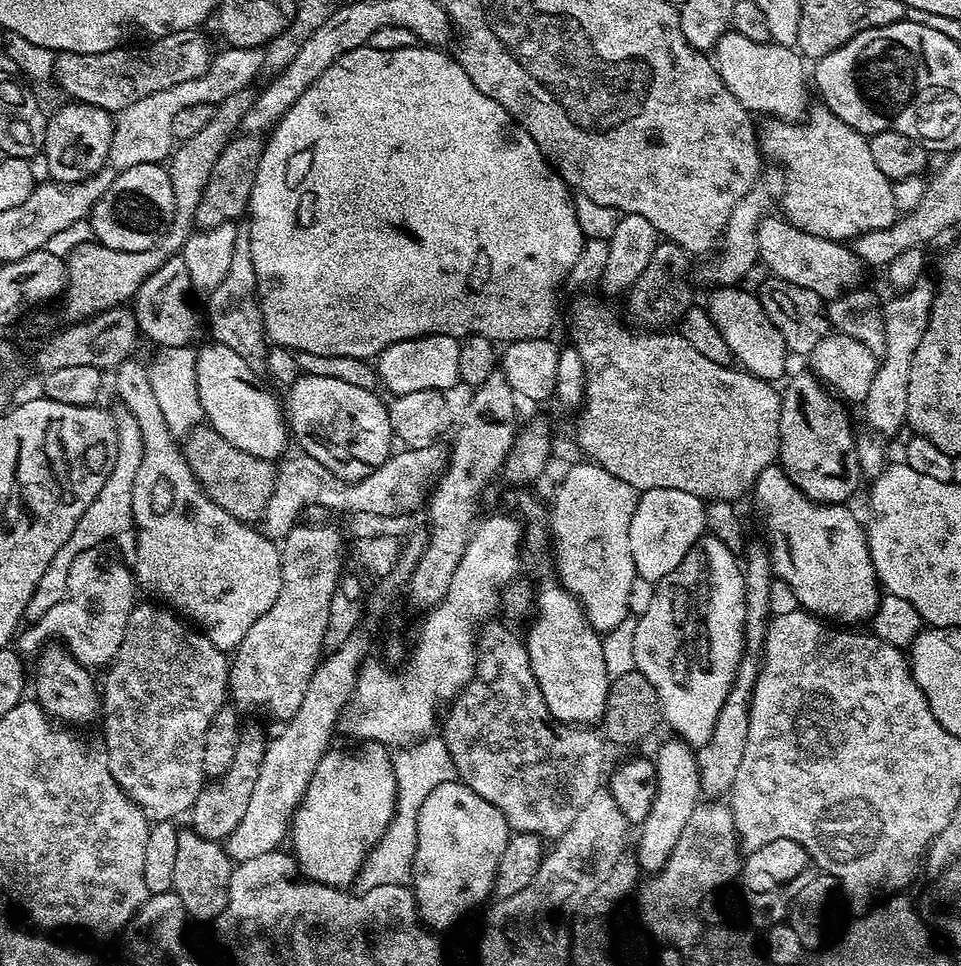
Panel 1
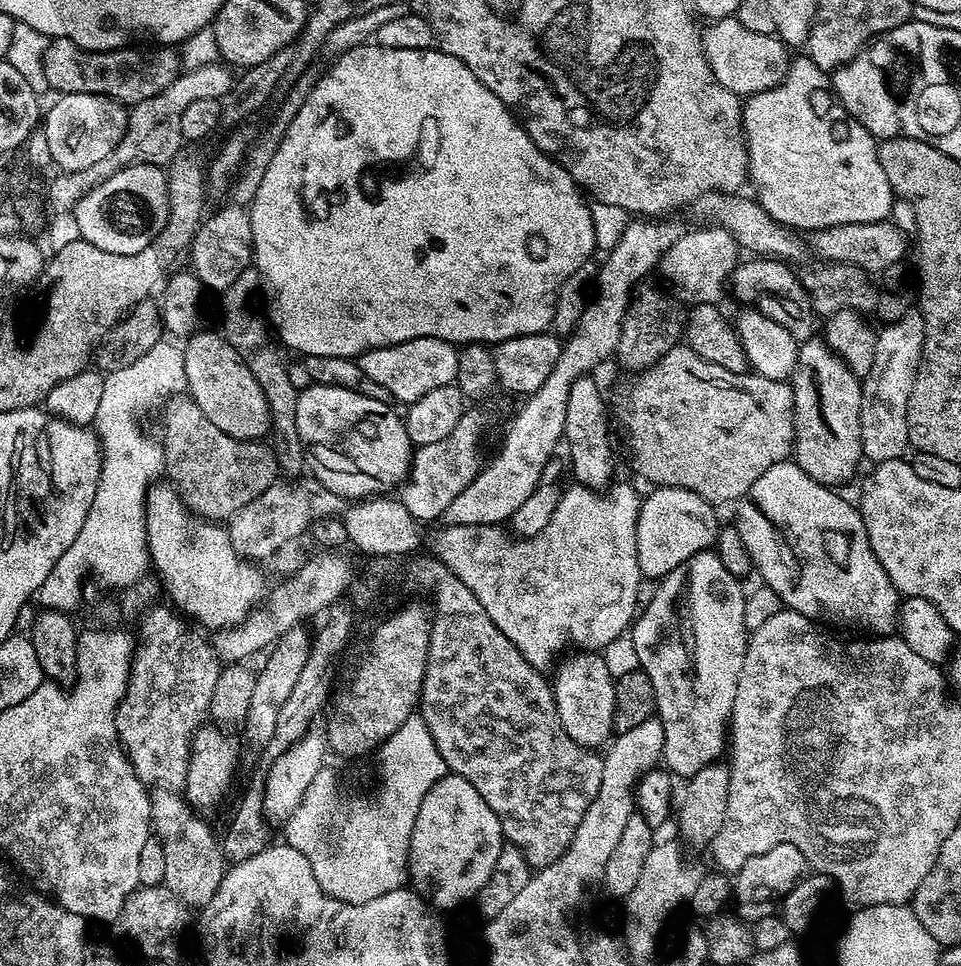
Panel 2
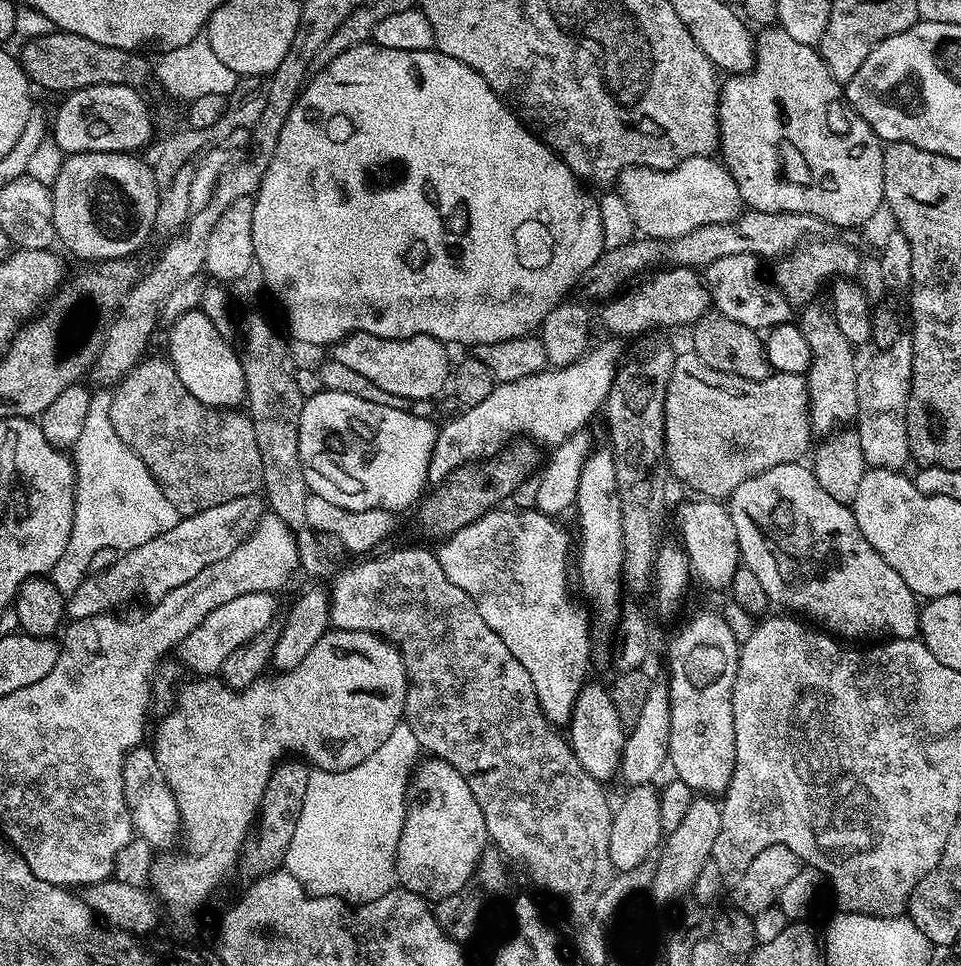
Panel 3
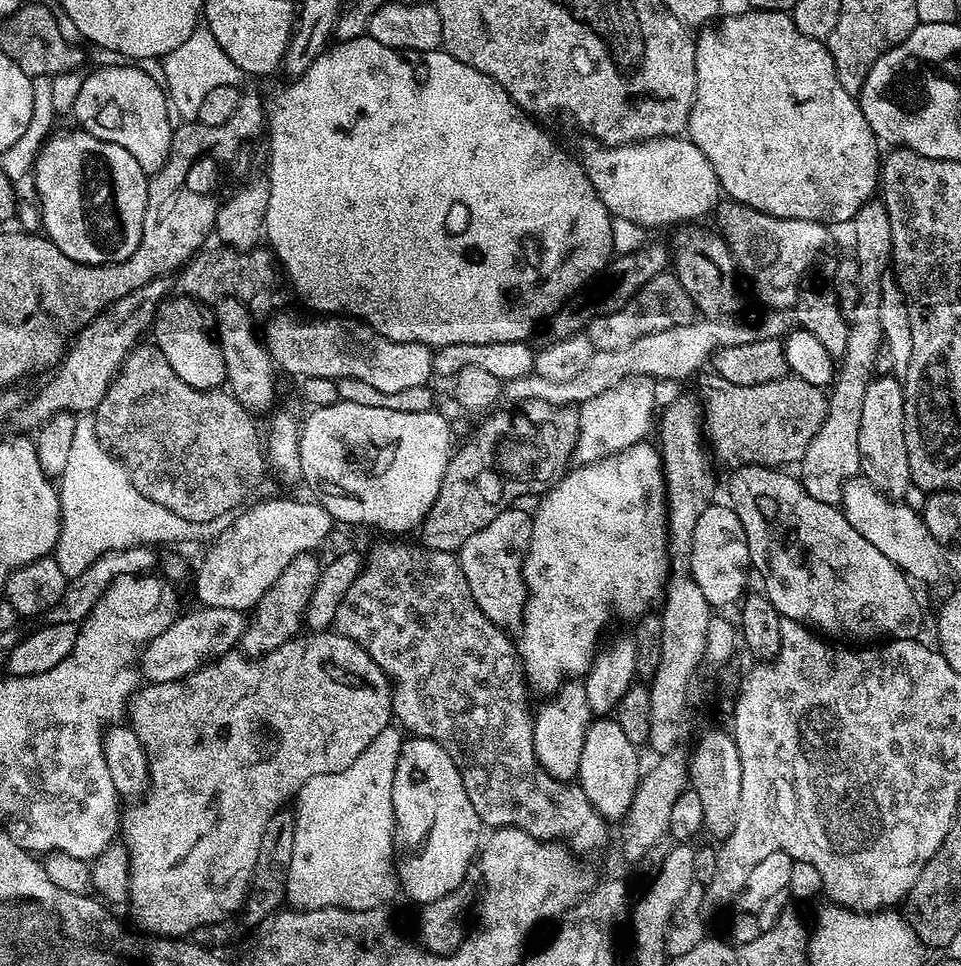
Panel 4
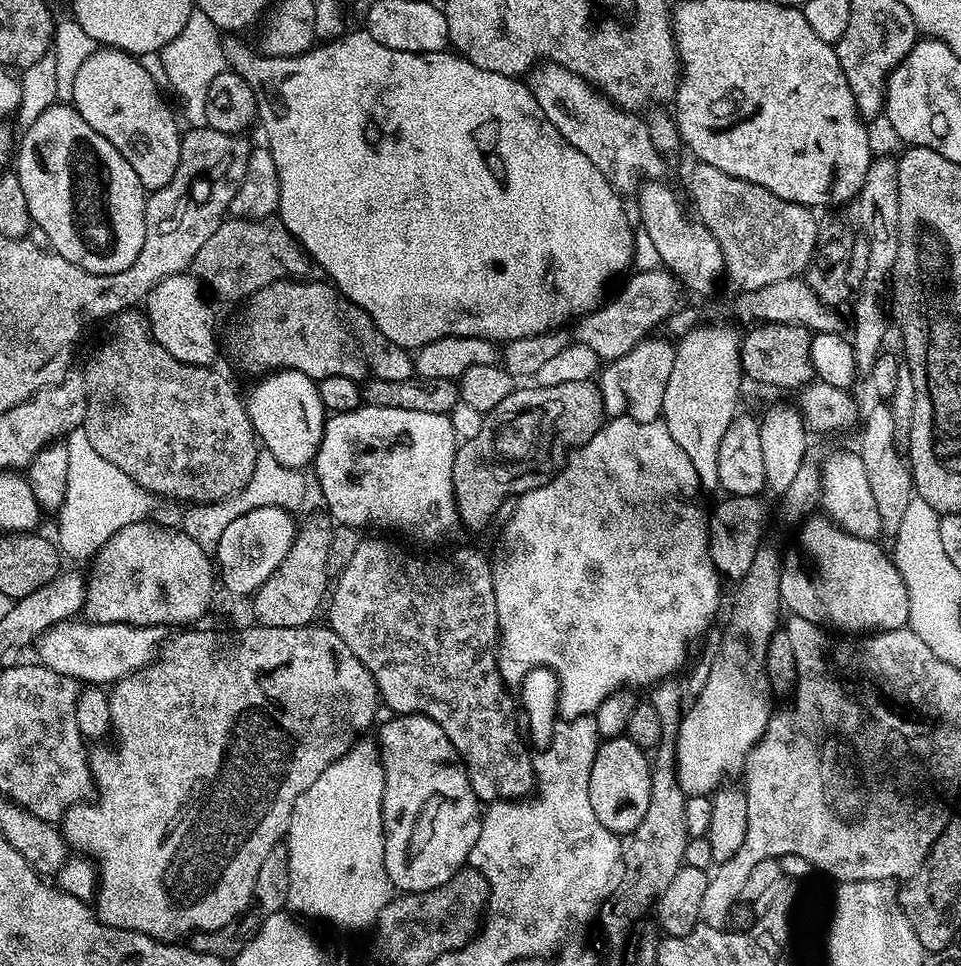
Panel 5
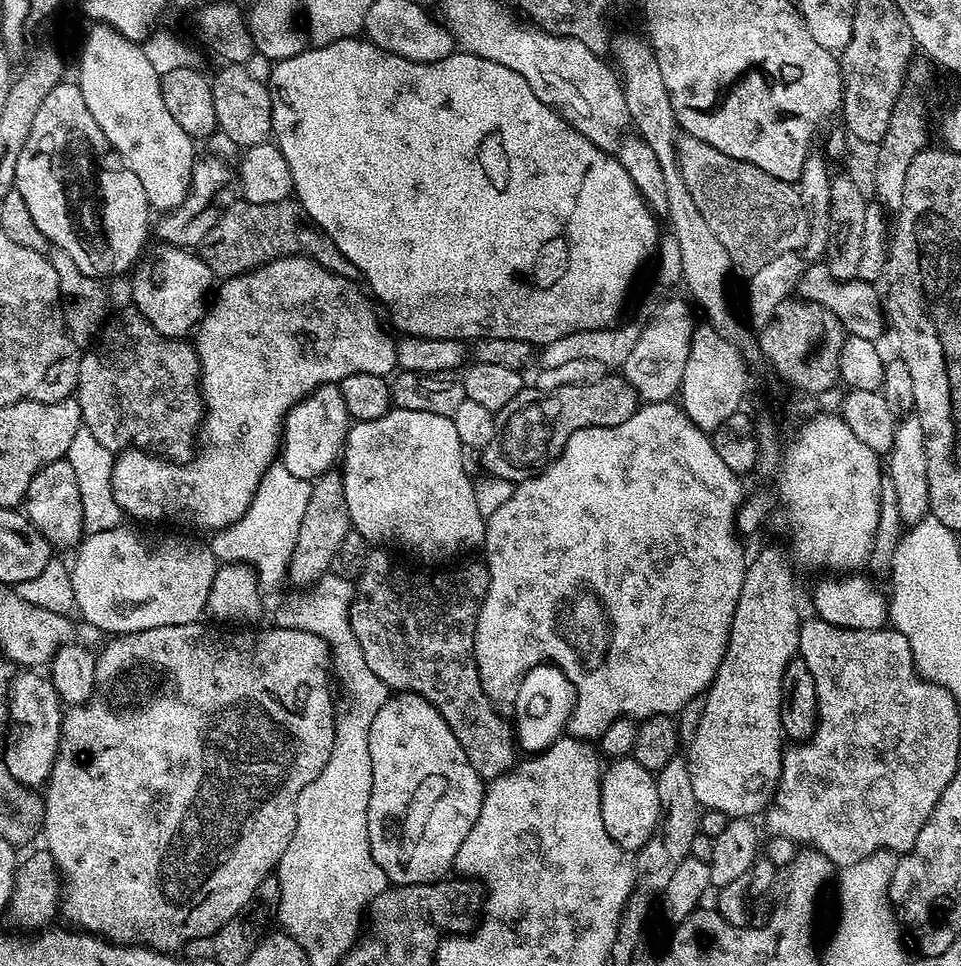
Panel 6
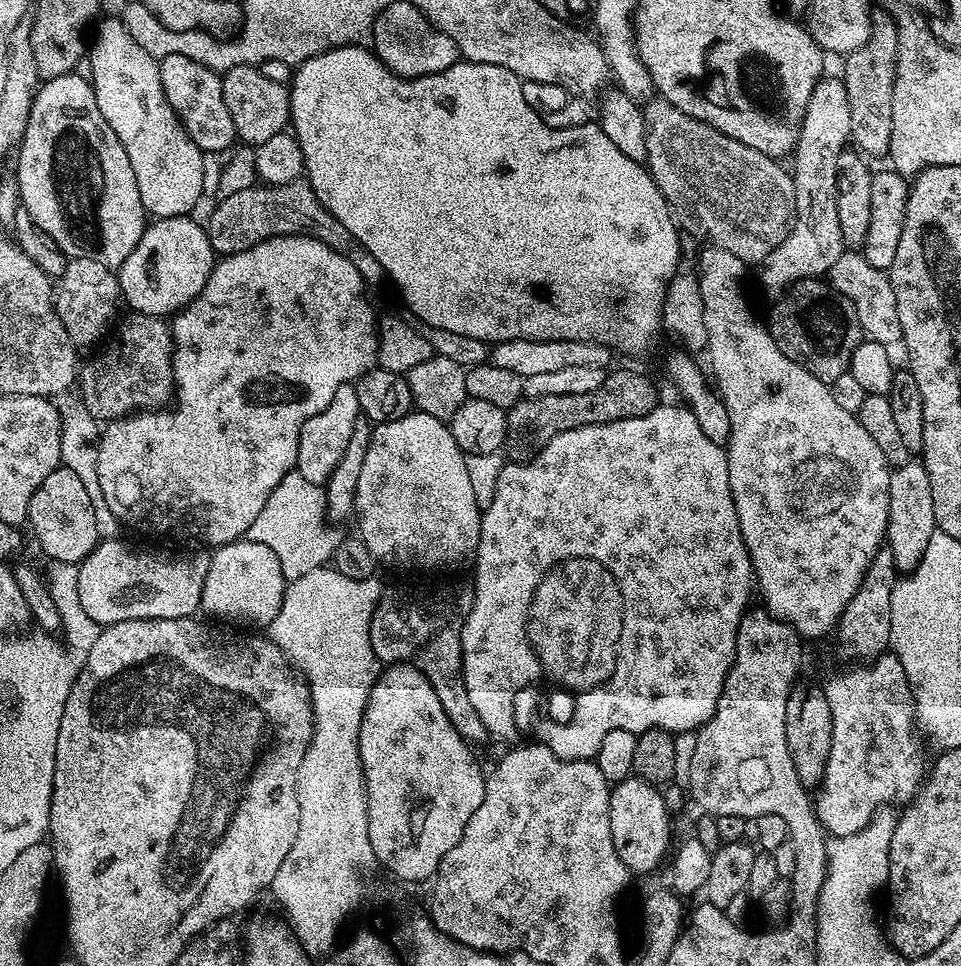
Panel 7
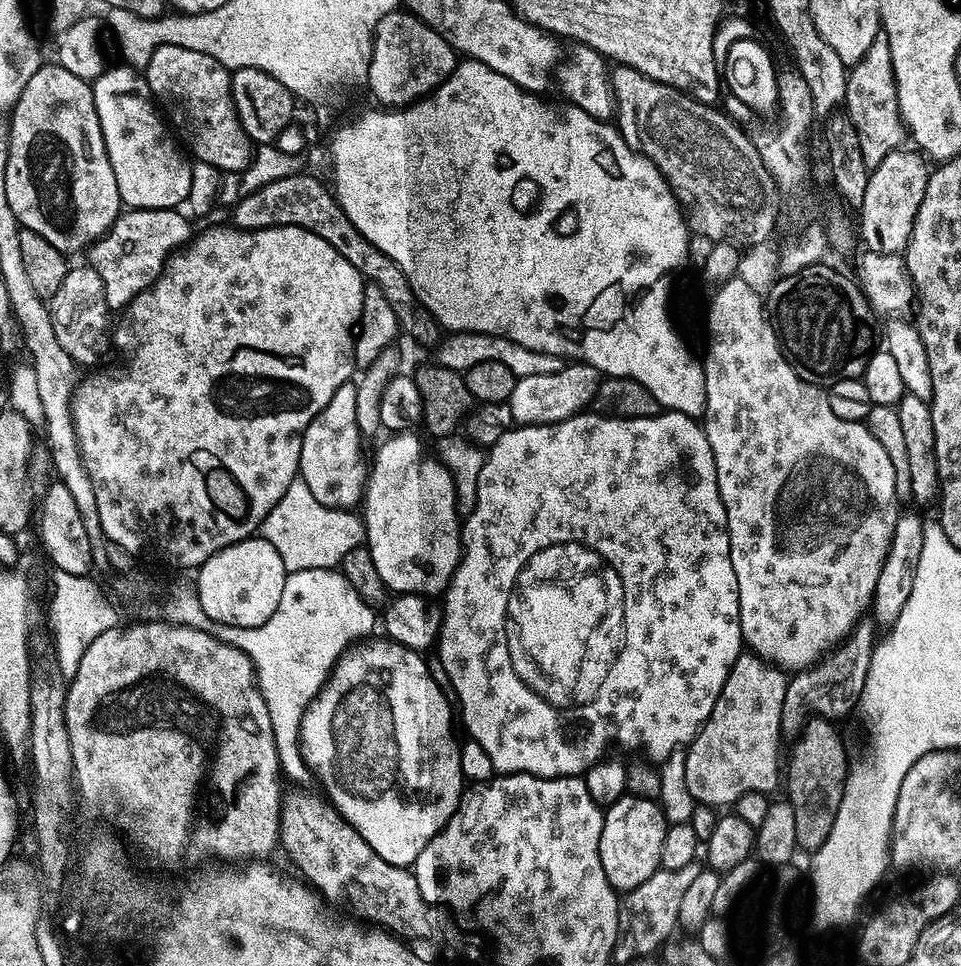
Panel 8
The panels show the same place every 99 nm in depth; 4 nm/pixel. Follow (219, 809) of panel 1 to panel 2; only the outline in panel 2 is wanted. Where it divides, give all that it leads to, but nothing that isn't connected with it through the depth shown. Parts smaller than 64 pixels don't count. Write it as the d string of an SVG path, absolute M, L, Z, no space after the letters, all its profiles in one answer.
M299 625L282 634L269 651L268 655L270 656L267 658L263 670L257 671L254 692L250 698L246 717L242 721L244 736L254 748L262 750L267 747L277 728L278 710L285 704L287 698L290 698L291 691L294 690L294 685L298 682L298 676L302 674L302 669L306 666L311 635L304 629L305 627Z

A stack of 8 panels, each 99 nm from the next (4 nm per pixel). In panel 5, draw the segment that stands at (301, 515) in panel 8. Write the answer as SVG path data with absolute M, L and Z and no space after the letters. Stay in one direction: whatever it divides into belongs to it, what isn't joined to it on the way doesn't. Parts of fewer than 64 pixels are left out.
M259 451L255 460L254 474L250 476L250 482L242 490L235 492L230 498L219 500L217 503L187 507L184 510L186 512L182 523L180 523L180 528L206 553L215 553L223 531L234 518L240 518L242 514L258 508L297 511L296 508L303 504L306 496L306 480L303 476L304 474L299 469L282 466L269 452Z

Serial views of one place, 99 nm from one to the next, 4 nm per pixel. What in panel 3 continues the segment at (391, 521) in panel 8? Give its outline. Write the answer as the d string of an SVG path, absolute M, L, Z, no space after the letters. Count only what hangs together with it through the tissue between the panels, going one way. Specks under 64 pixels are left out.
M321 390L305 399L301 425L298 426L298 454L308 491L346 510L384 508L390 513L399 513L399 508L415 505L425 495L430 454L434 450L437 431L437 425L432 425L424 416L415 416L408 408L394 410L394 406L378 406L378 402L366 402L366 398L354 394Z

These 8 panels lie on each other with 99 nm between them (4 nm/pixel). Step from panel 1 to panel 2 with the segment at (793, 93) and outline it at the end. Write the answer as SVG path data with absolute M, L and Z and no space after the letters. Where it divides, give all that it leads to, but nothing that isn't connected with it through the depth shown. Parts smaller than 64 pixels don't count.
M734 16L713 21L707 26L701 33L703 50L710 62L711 72L722 86L741 98L747 98L783 83L790 55L779 37L752 32Z

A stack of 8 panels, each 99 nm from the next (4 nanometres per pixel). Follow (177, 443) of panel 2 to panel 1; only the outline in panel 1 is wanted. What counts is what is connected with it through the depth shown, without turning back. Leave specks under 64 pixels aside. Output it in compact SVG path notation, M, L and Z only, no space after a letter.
M210 426L196 428L185 440L182 440L182 451L192 473L196 475L196 481L204 488L204 493L213 500L222 510L226 510L234 518L245 522L256 522L264 515L264 507L272 493L272 487L276 481L276 468L273 461L263 460L254 454L246 454L246 450L238 450L222 434L218 434Z

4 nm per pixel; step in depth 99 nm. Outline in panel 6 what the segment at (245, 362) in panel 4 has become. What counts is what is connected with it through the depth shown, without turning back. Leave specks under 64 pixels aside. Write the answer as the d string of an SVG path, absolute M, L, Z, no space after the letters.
M324 384L320 388L315 388L286 414L279 459L295 478L312 482L317 476L329 471L335 465L332 464L335 460L337 463L349 427L350 417L346 404L342 402L339 384Z

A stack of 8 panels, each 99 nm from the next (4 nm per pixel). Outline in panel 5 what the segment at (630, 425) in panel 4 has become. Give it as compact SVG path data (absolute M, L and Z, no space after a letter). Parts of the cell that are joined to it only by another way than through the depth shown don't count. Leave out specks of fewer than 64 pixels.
M657 338L639 343L634 350L611 361L598 378L605 411L614 416L628 416L636 421L652 421L662 413L664 392L672 371L675 347Z

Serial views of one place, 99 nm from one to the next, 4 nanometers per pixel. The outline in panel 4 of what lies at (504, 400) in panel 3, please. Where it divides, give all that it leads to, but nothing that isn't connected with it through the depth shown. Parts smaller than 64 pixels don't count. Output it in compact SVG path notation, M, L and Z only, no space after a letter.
M764 310L757 320L747 324L741 318L694 318L689 324L670 326L670 330L658 330L654 334L646 334L622 350L593 351L590 362L586 362L574 378L566 378L566 382L550 382L550 378L538 375L523 376L507 381L502 388L502 396L506 401L541 400L561 406L579 406L590 398L595 398L603 391L610 390L630 375L648 375L664 380L680 380L691 372L699 373L700 367L715 353L717 348L740 346L742 342L758 342L759 340L780 340L790 331L790 320L783 311Z

